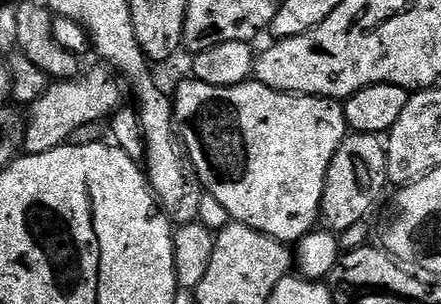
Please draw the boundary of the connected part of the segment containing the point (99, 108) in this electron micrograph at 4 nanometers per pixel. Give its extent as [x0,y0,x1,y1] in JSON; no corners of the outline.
[23,67,124,154]

